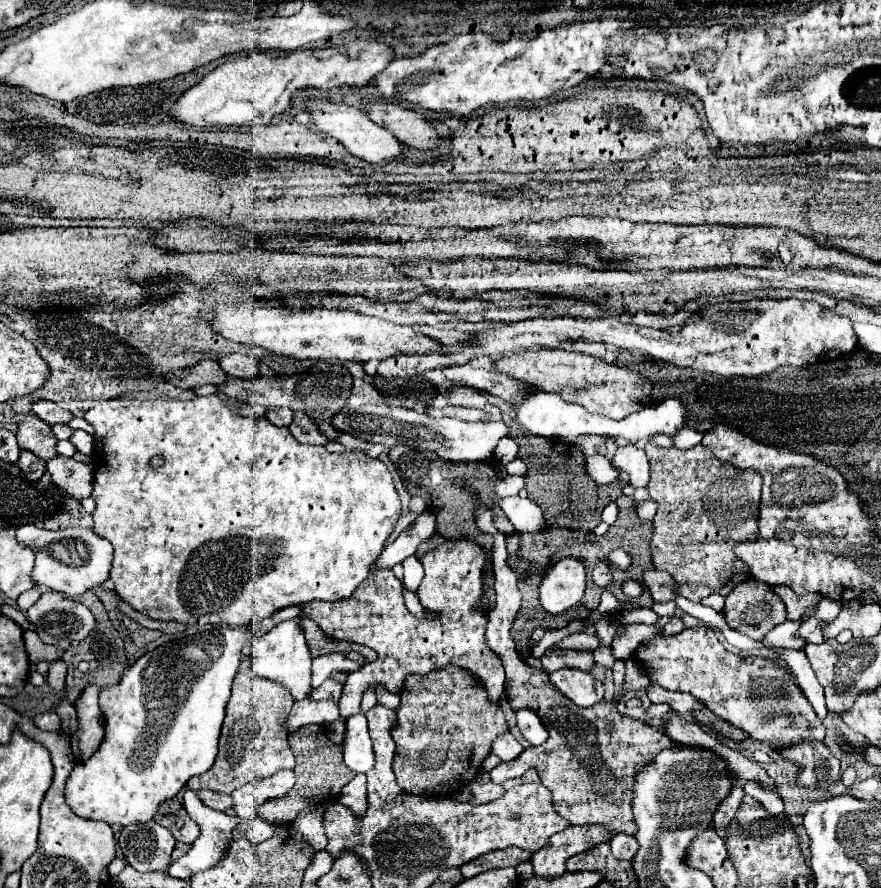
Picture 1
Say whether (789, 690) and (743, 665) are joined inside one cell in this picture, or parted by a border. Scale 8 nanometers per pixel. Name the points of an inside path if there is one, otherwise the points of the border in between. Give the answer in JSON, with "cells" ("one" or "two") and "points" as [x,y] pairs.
{"cells":"one","points":[[749,690]]}

